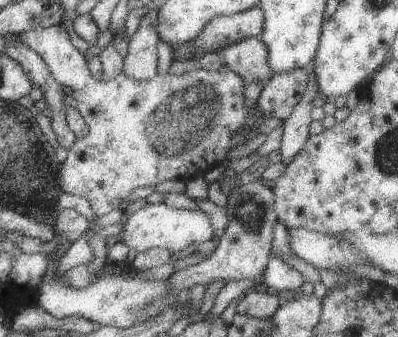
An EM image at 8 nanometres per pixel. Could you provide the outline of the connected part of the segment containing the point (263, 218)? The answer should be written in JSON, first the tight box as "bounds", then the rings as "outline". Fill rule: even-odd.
{"bounds":[167,179,279,295],"outline":[[[260,179],[245,185],[238,185],[237,189],[232,191],[231,195],[228,195],[225,206],[228,220],[226,230],[223,236],[220,237],[220,244],[211,256],[206,257],[204,260],[200,260],[199,263],[189,268],[174,272],[170,275],[167,279],[171,287],[169,290],[170,295],[178,295],[180,291],[186,291],[198,283],[209,285],[216,278],[222,278],[225,279],[226,282],[230,282],[233,280],[244,280],[244,278],[252,280],[253,278],[262,277],[259,283],[262,282],[264,278],[262,272],[264,272],[268,261],[272,257],[272,232],[274,232],[276,223],[279,222],[277,212],[274,208],[275,196],[273,195],[273,190],[265,186],[262,181],[263,180]]]}

